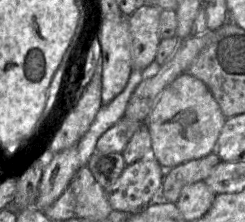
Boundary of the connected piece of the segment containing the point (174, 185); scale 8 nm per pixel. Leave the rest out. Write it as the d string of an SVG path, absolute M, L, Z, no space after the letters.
M214 151L202 158L190 160L166 170L160 189L160 198L176 204L184 186L204 181L220 161Z

